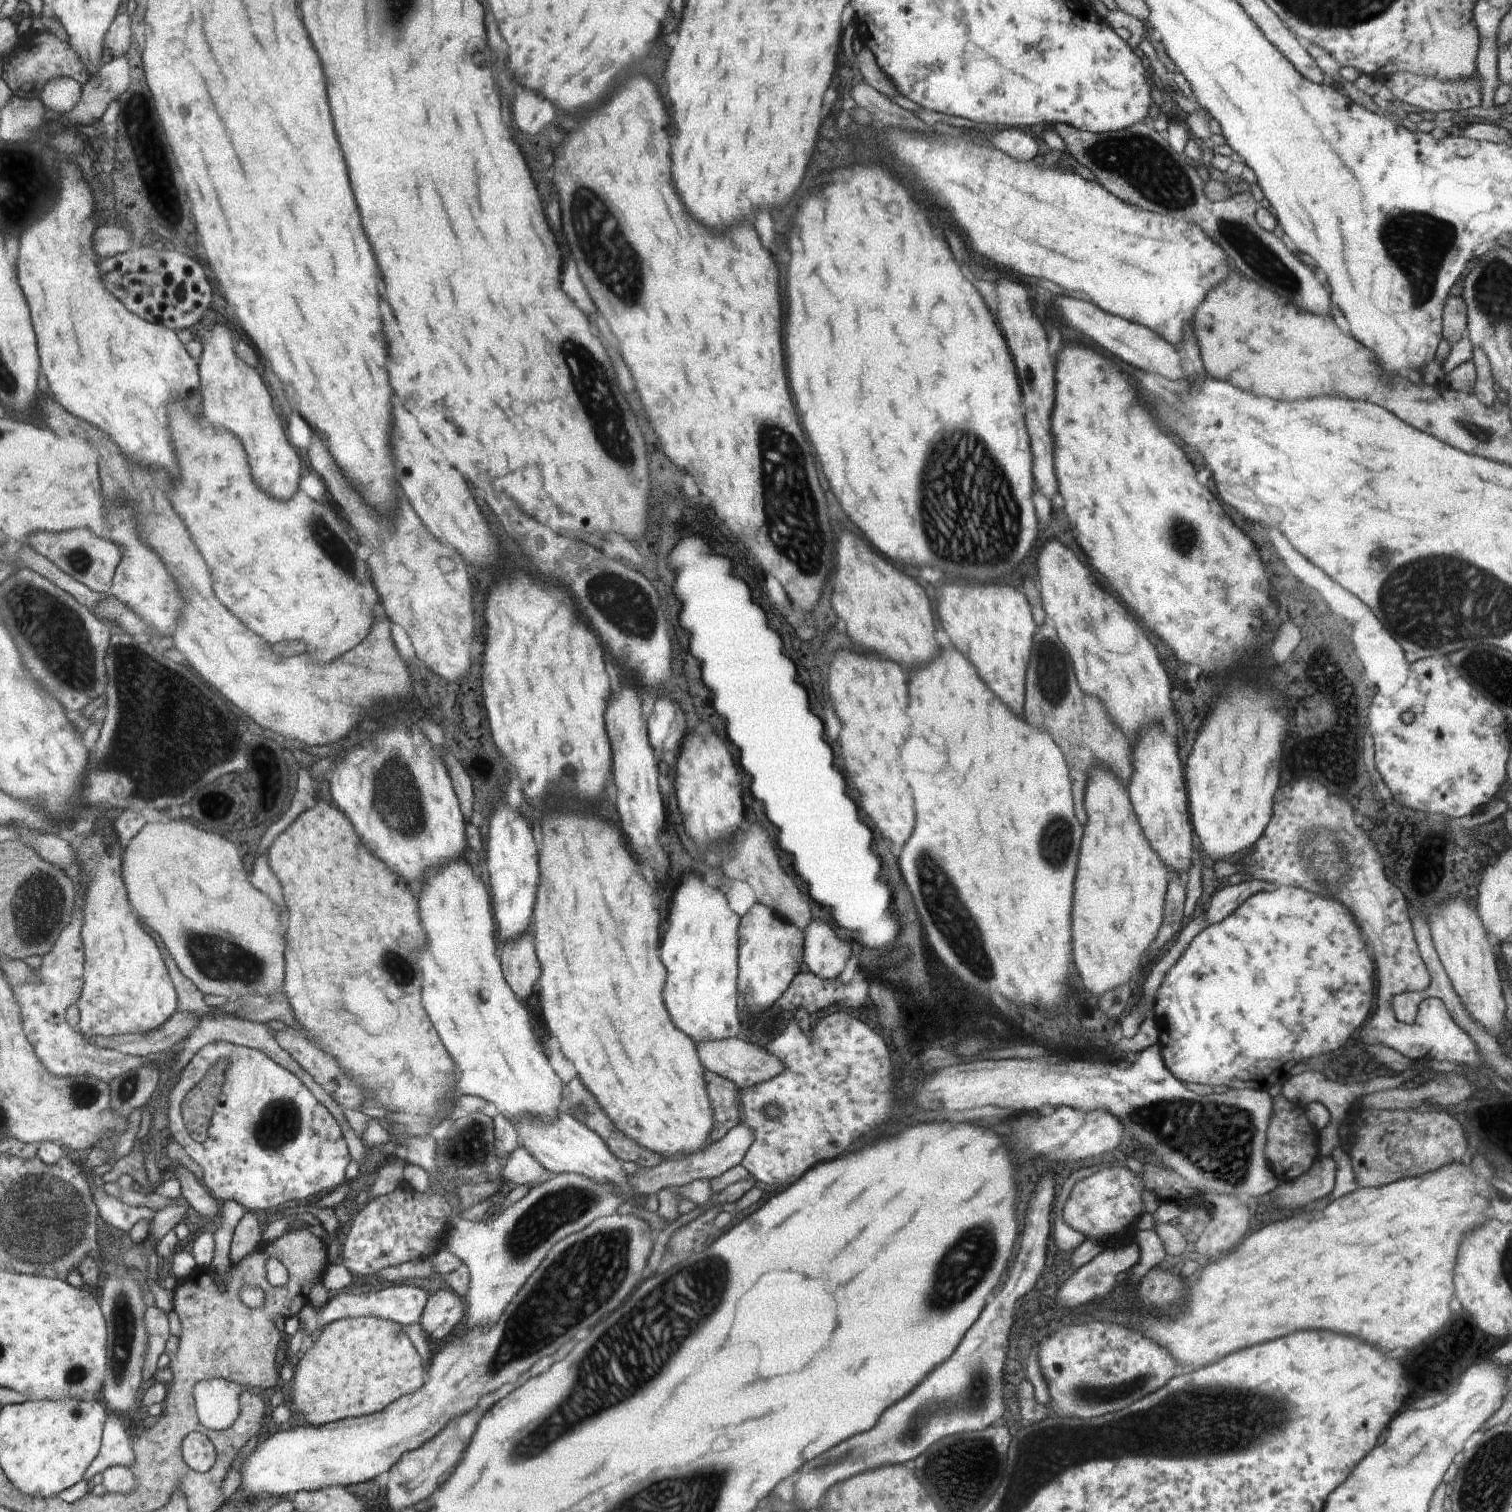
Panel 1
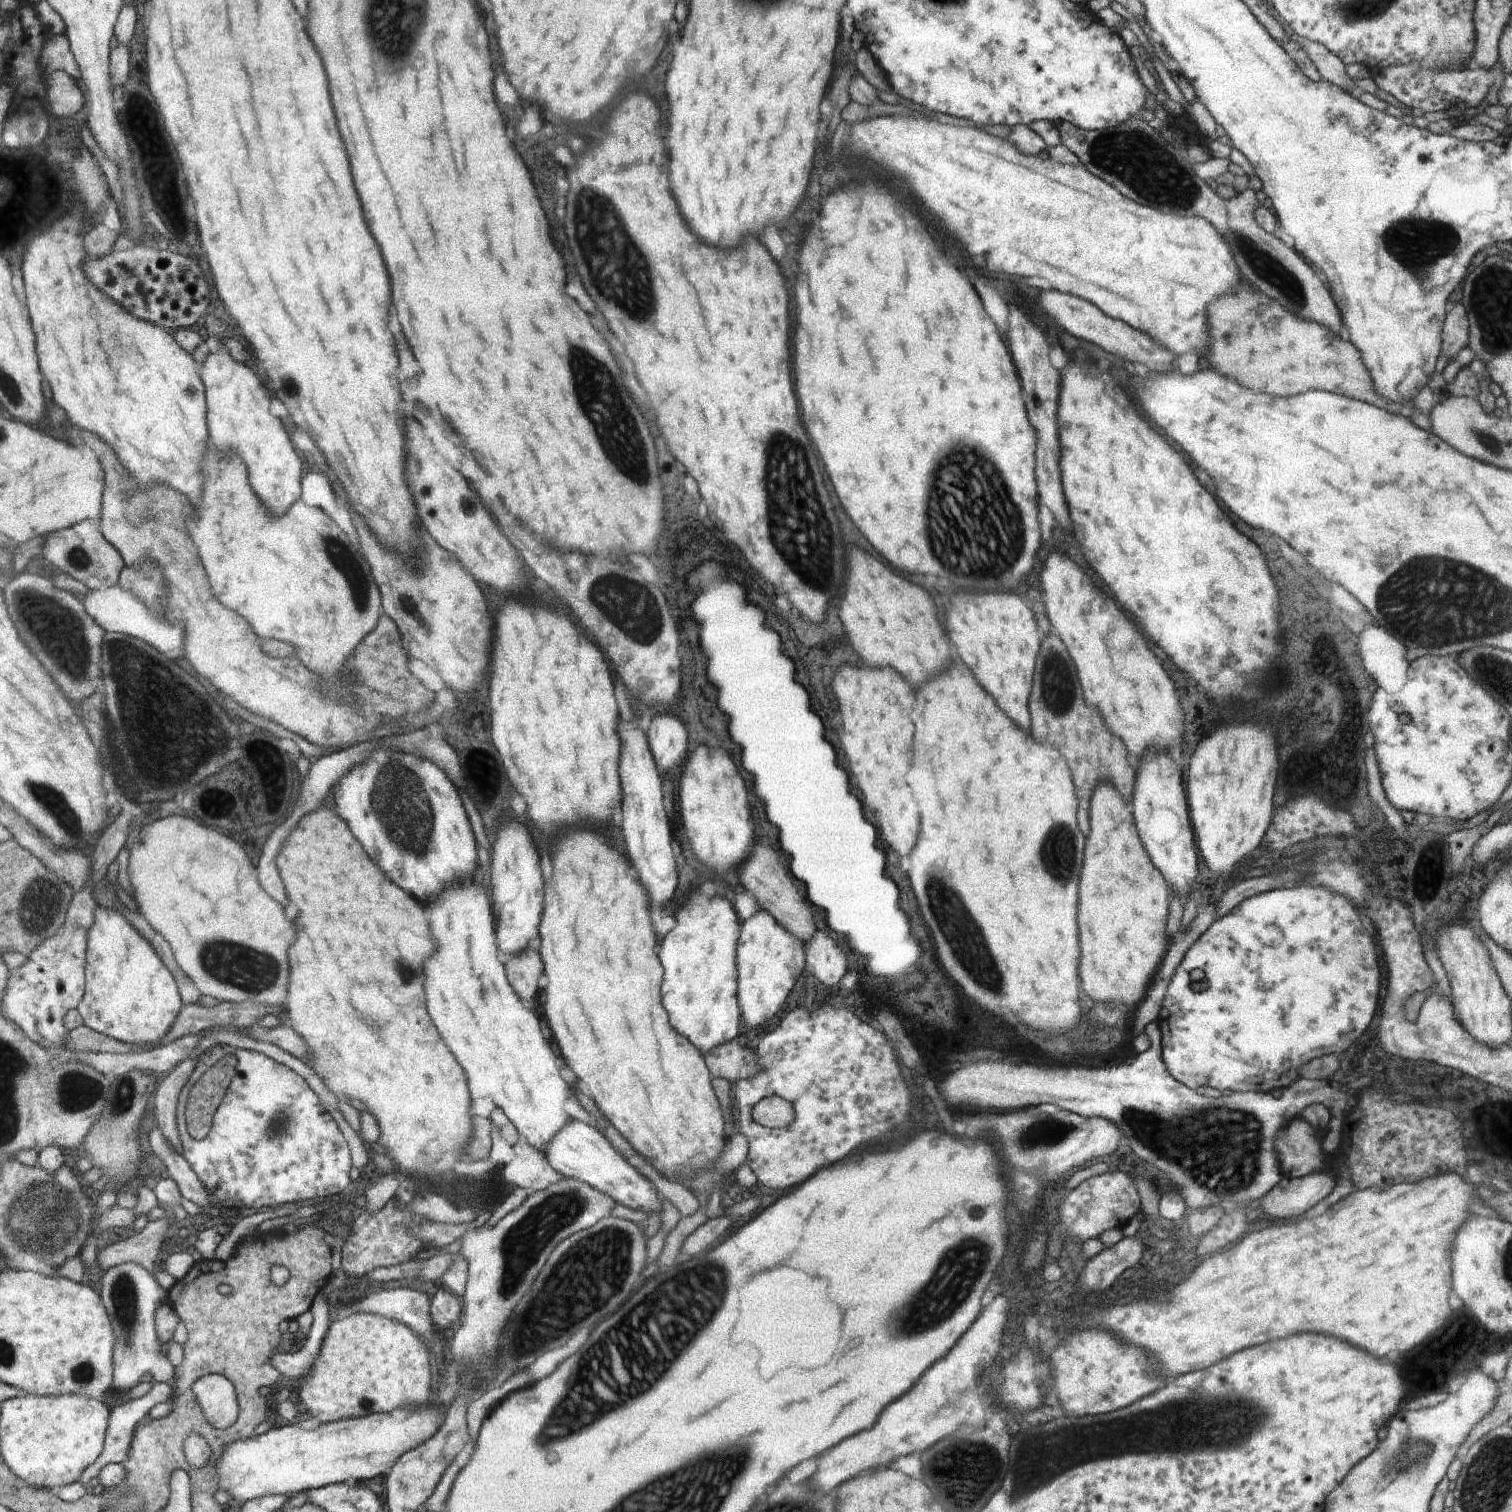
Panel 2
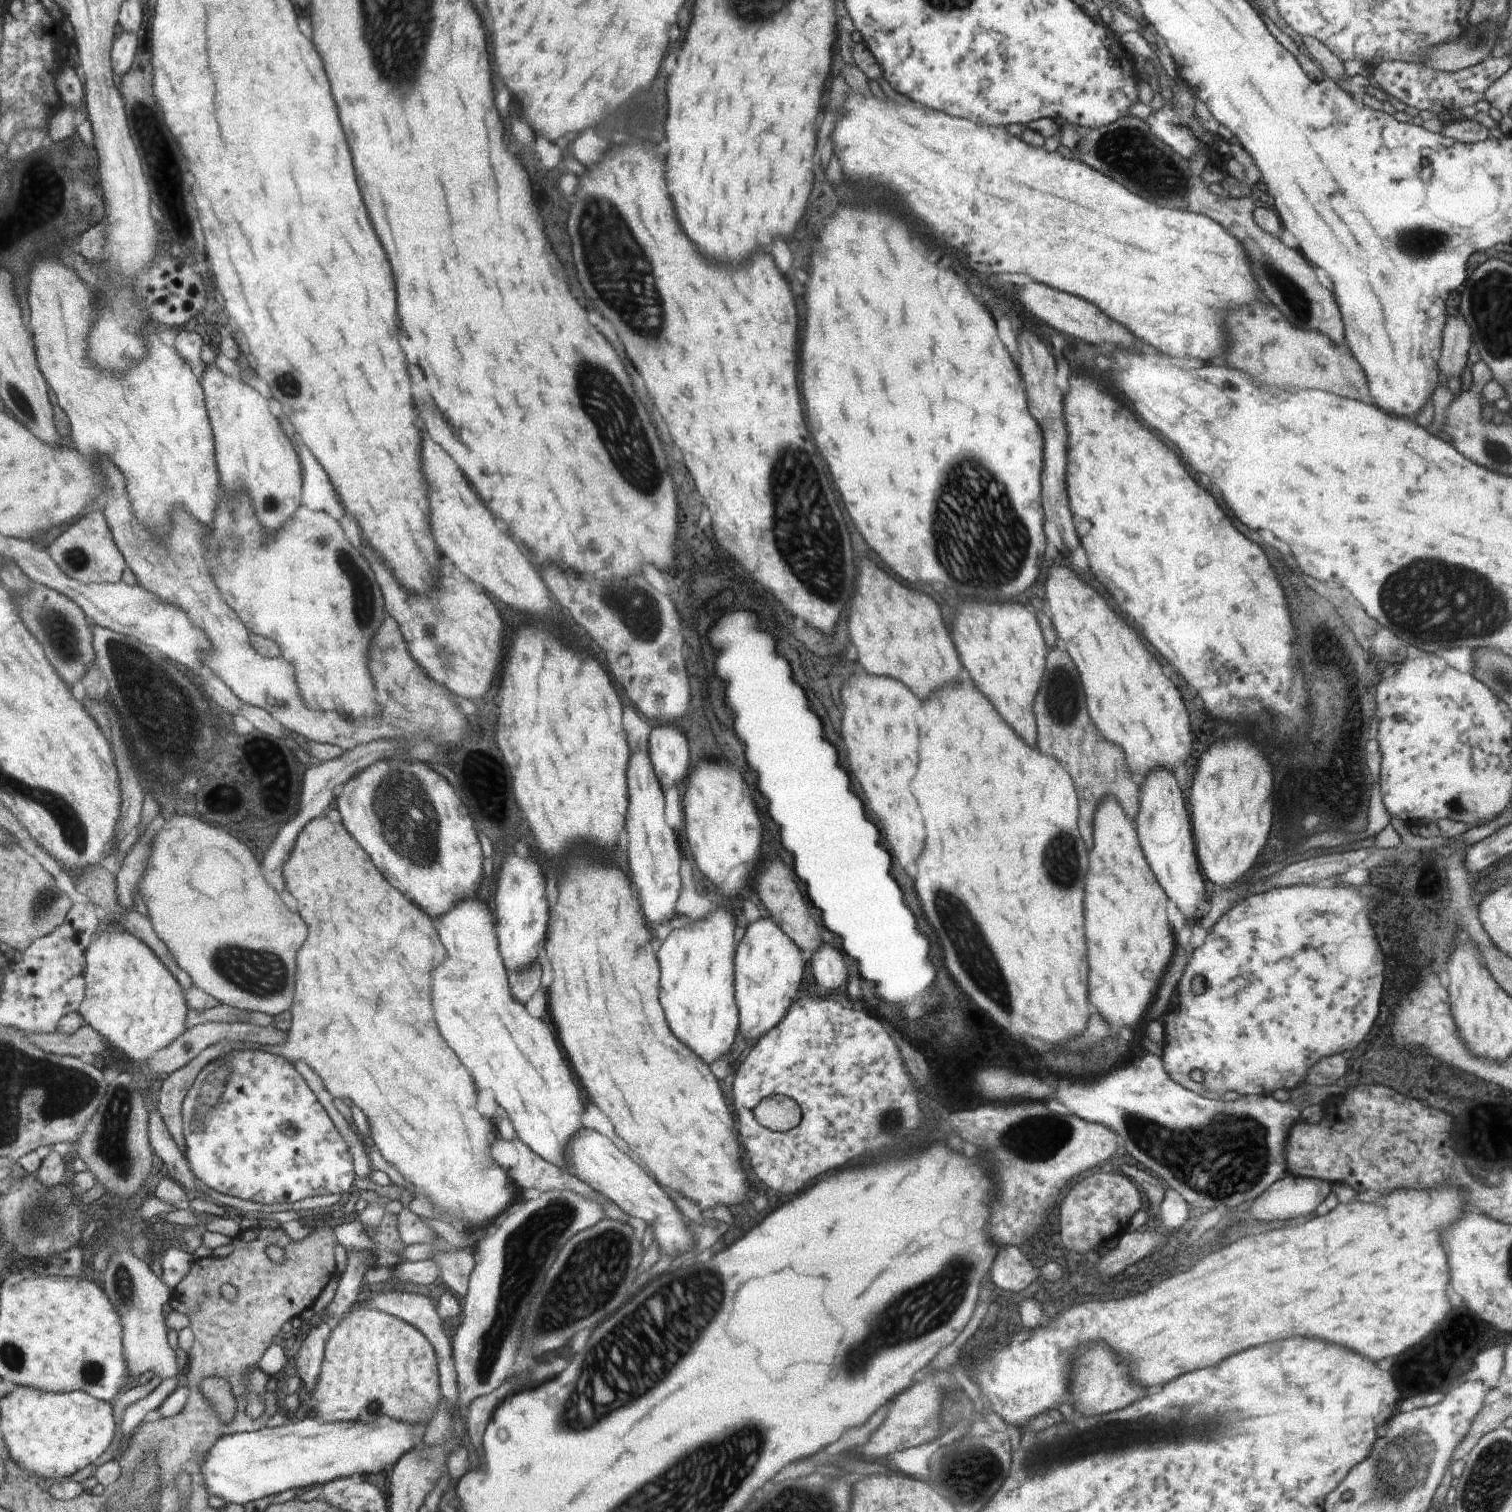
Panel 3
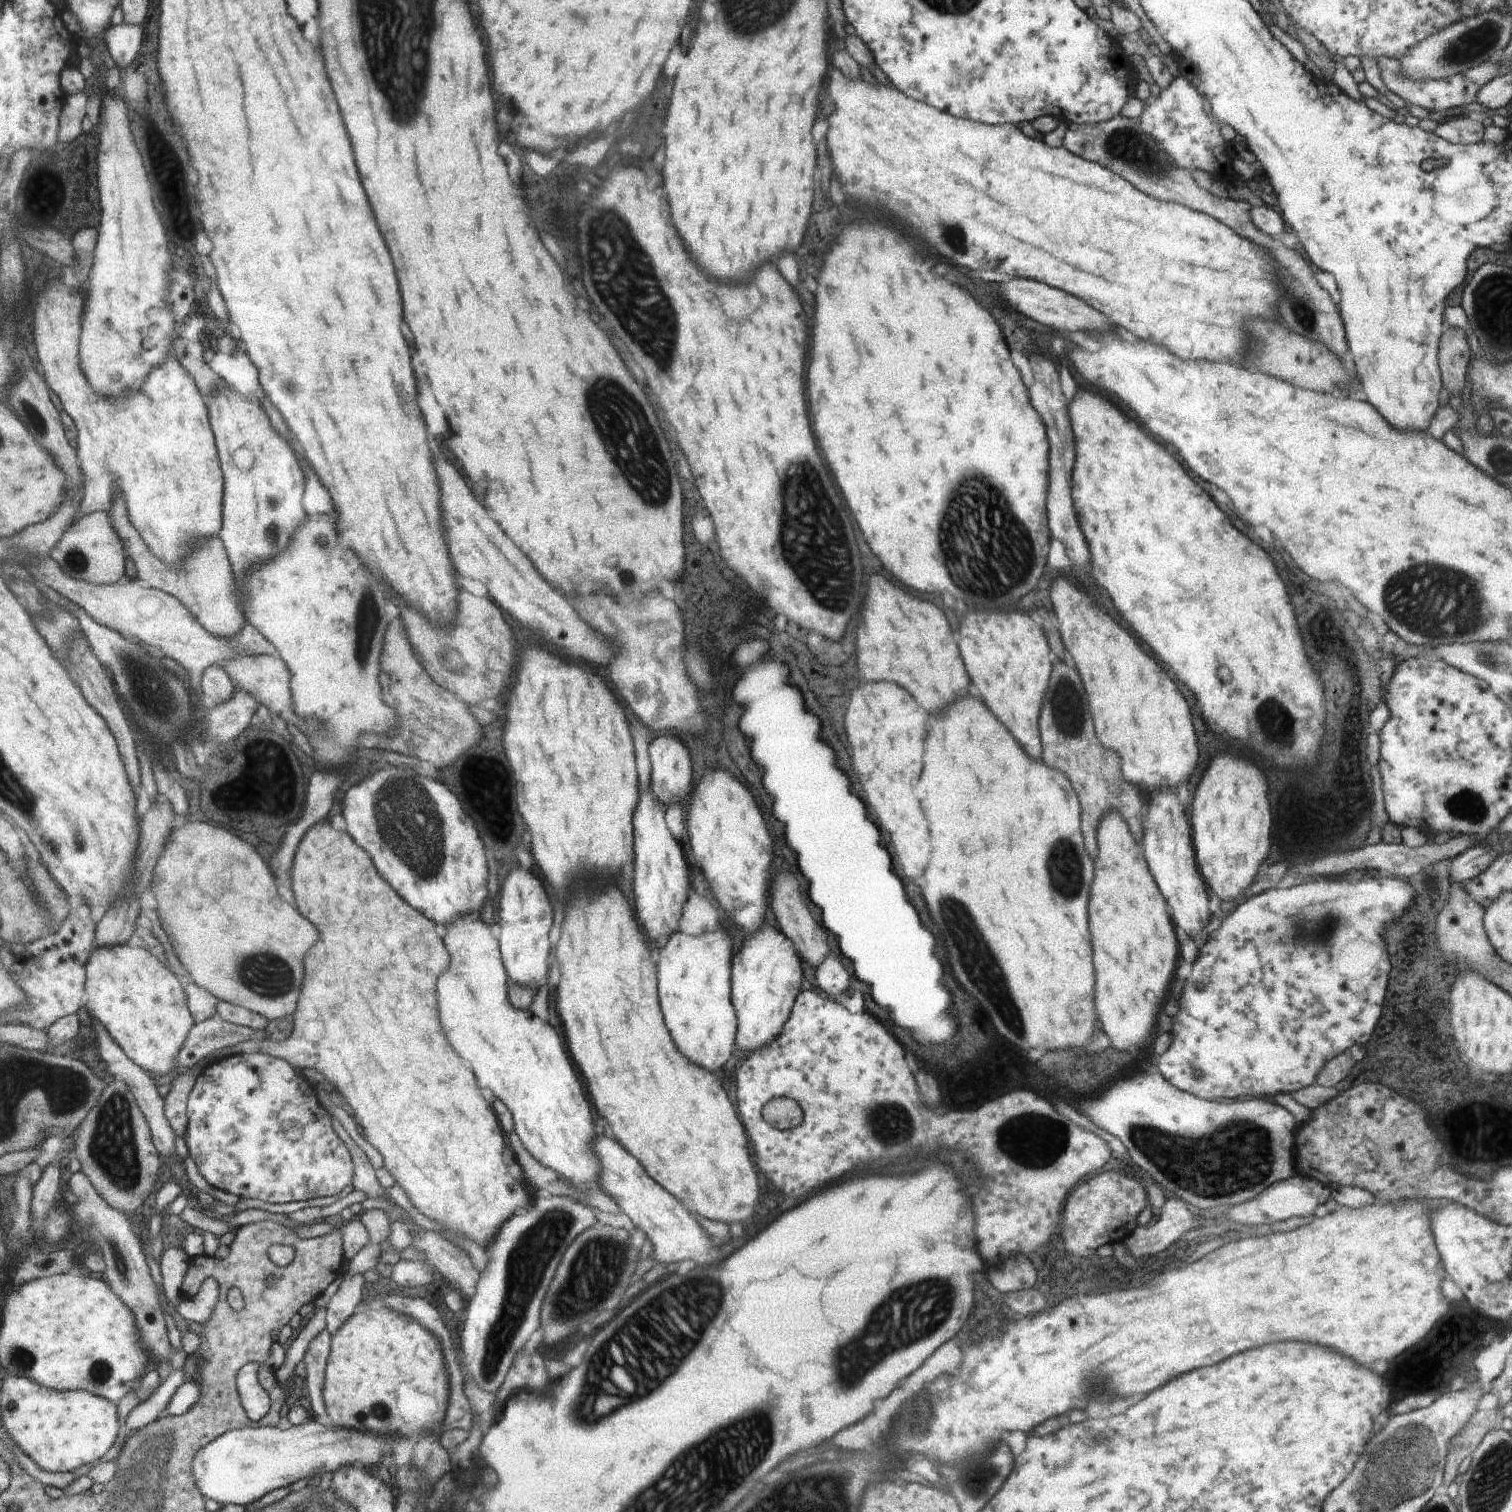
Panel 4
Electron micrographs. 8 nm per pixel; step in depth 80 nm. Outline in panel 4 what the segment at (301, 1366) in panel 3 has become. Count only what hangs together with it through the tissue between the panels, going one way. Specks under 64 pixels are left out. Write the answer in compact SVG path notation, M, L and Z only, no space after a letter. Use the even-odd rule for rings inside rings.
M324 1328L320 1330L308 1344L305 1352L304 1364L306 1365L306 1388L308 1388L308 1398L310 1398L310 1410L312 1419L314 1418L324 1426L336 1427L336 1423L330 1418L328 1408L324 1402L324 1382L329 1354L332 1346L332 1333Z

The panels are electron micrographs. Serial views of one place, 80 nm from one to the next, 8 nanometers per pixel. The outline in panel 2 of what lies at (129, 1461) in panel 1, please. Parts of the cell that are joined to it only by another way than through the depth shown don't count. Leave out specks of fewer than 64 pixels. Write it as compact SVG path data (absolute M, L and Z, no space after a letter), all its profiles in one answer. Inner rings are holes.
M155 1381L150 1391L137 1399L129 1399L115 1406L114 1410L110 1412L108 1428L106 1431L103 1451L100 1456L94 1461L94 1464L87 1466L81 1474L79 1479L85 1486L88 1485L94 1477L99 1476L100 1470L110 1463L125 1463L129 1459L131 1453L131 1440L133 1439L134 1427L138 1424L149 1410L158 1403L165 1403L173 1396L172 1384L160 1383Z

